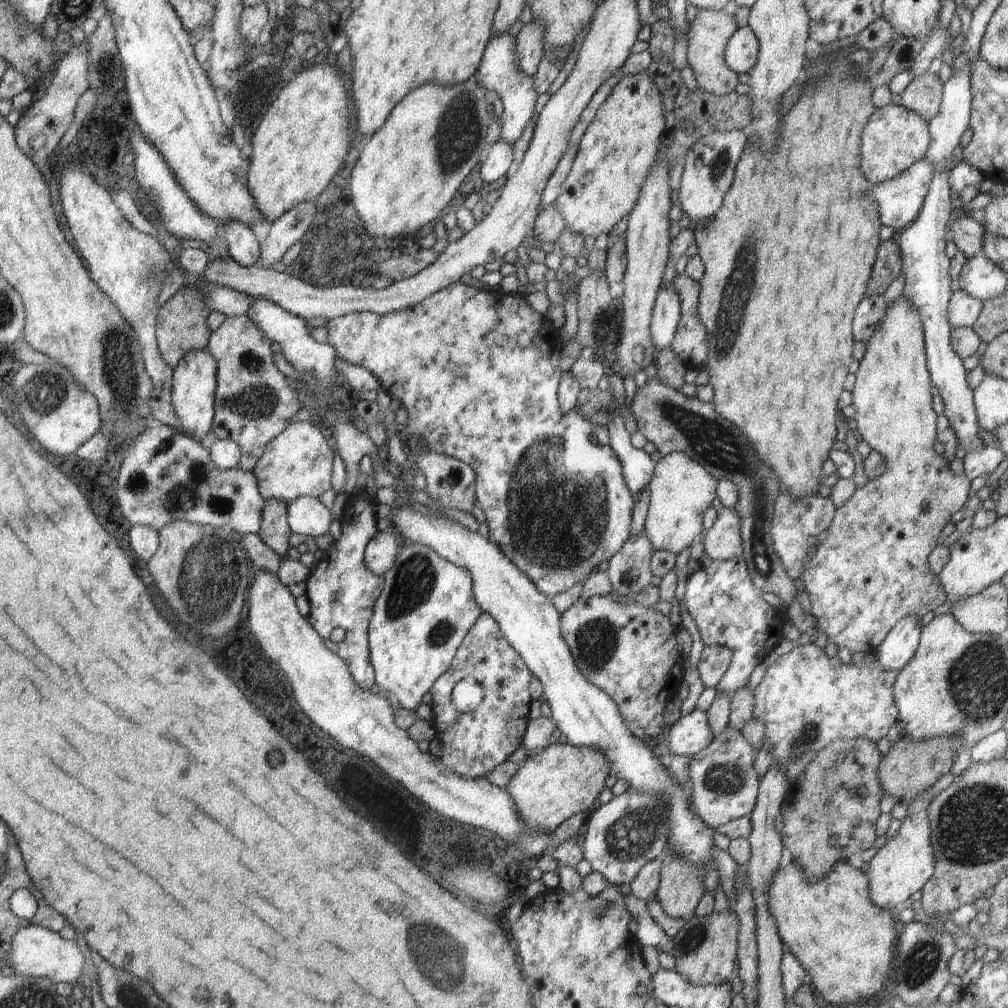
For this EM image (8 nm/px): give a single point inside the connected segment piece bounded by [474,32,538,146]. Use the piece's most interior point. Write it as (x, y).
(498, 71)

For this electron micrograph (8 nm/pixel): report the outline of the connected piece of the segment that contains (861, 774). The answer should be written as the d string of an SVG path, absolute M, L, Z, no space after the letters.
M869 738L838 739L821 748L800 778L789 787L781 804L780 814L784 826L779 833L783 848L792 853L791 862L803 870L804 878L810 883L824 878L838 861L847 860L851 854L861 854L874 846L877 838L876 821L881 814L880 801L884 796L877 773L881 760L881 752Z

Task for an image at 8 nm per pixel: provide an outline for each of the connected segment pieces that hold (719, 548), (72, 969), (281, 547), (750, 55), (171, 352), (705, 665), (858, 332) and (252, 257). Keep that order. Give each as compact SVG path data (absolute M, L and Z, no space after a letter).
M723 507L704 536L704 550L713 561L727 561L743 554L740 517L736 509Z
M40 925L19 928L18 932L15 932L11 945L12 957L6 963L3 962L10 972L19 973L21 976L46 977L54 984L64 982L73 985L78 982L82 974L84 955L76 941L64 939L49 928Z
M276 499L265 500L261 527L257 534L260 540L277 552L280 558L285 558L286 551L290 549L288 539L291 534L287 521L287 506Z
M749 27L739 28L728 40L725 48L725 63L738 74L749 73L757 63L759 42Z
M187 284L159 308L156 319L158 348L161 357L172 370L186 352L207 348L211 330L208 328L206 319L211 311L201 292Z
M706 645L702 650L700 661L696 664L700 680L706 688L716 686L731 664L732 651L722 645Z
M884 295L862 300L862 306L856 308L856 318L854 318L854 328L852 328L856 340L862 340L864 344L870 340L882 320L887 302Z
M238 221L224 223L225 237L229 244L229 257L240 266L259 264L261 247L252 229Z

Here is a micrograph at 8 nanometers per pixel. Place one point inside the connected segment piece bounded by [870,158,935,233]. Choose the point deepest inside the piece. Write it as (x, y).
(900, 199)

